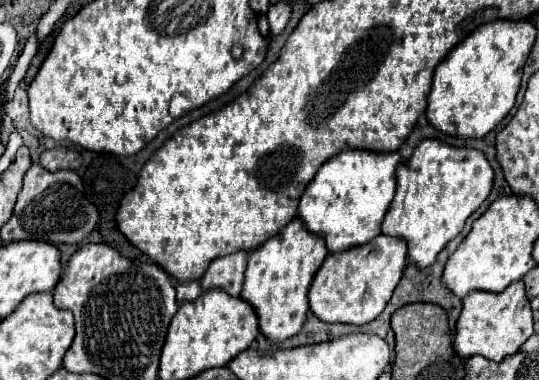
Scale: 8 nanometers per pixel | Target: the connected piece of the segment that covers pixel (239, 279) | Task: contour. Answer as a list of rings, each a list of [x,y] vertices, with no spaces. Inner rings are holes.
[[[237,251],[227,257],[217,257],[209,265],[207,273],[201,277],[203,291],[211,287],[221,287],[229,295],[237,297],[243,289],[245,269],[247,269],[247,251]]]

